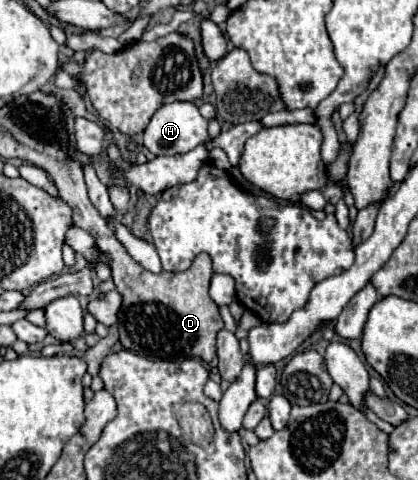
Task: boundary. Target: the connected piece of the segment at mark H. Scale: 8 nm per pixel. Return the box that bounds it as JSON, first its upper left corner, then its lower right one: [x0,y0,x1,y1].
[144,102,208,156]

